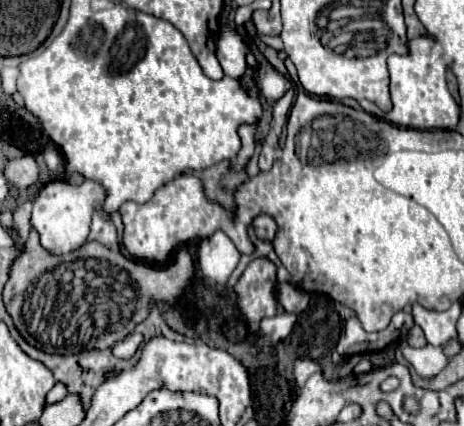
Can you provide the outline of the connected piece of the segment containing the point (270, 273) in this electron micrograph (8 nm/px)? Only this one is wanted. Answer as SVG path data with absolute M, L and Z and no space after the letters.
M255 259L237 281L237 307L249 323L259 323L263 317L275 315L275 265L269 259Z

